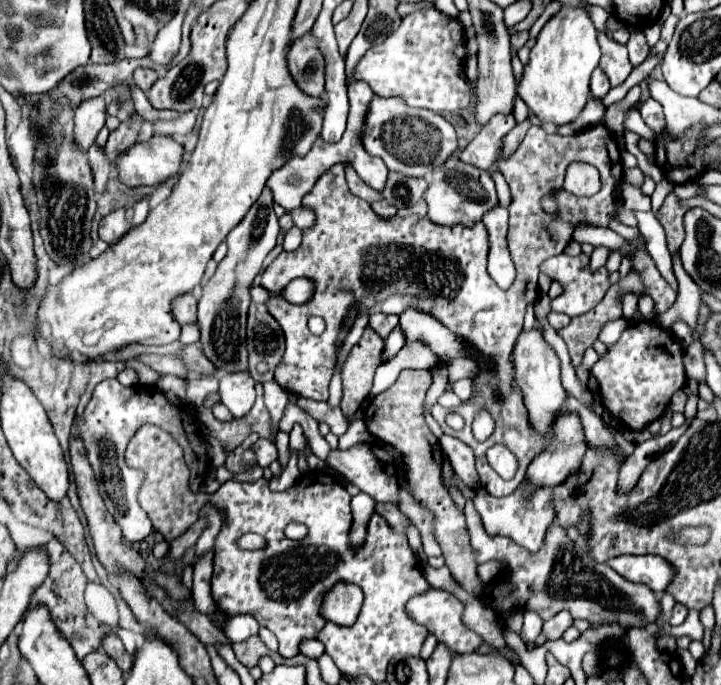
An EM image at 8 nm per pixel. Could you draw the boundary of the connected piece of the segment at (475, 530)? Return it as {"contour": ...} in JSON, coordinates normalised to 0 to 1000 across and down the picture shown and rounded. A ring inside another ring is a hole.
{"contour":[[[646,730],[644,753],[660,820],[669,823],[691,818],[702,826],[699,841],[685,855],[682,879],[691,885],[685,885],[685,891],[741,891],[752,905],[763,905],[768,896],[788,891],[793,902],[810,902],[818,911],[860,908],[865,917],[902,917],[902,911],[910,905],[915,882],[910,867],[902,864],[902,858],[871,850],[843,823],[824,823],[813,800],[804,800],[799,791],[793,791],[785,782],[785,774],[774,771],[771,762],[763,768],[755,797],[741,812],[735,812],[724,797],[713,794],[713,788],[699,782],[680,782],[671,774],[666,750],[660,747],[655,730]]]}

